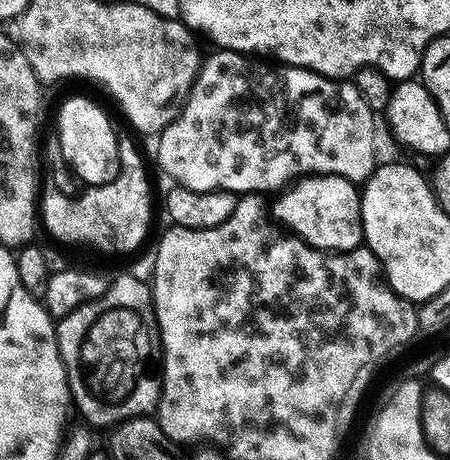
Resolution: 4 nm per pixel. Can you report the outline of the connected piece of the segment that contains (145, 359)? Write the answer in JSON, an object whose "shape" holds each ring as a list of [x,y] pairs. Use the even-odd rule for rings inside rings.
{"shape":[[[121,275],[106,286],[105,292],[89,303],[79,305],[67,317],[56,320],[57,344],[65,366],[71,403],[81,410],[90,428],[112,429],[126,419],[139,419],[156,412],[161,399],[159,374],[159,332],[153,315],[153,293],[148,282],[133,275]]]}

